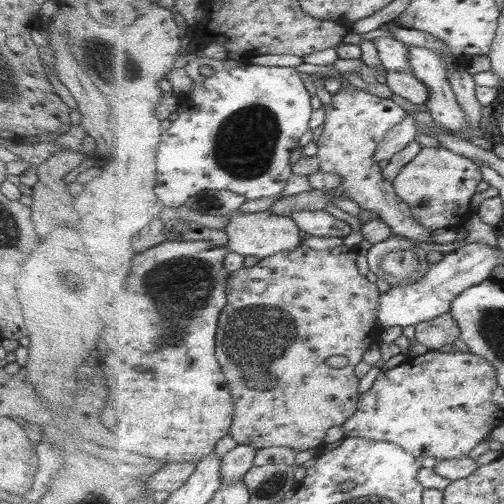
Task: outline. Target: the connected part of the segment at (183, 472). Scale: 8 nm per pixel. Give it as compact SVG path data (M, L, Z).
M195 462L170 463L165 468L151 475L147 486L151 492L168 491L173 494L183 487L196 471Z

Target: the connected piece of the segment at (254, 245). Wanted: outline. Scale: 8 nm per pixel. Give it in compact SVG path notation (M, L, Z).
M236 211L229 216L224 232L229 237L226 244L230 251L243 256L259 256L261 259L296 249L303 237L299 225L289 215L275 214L271 211L243 212Z

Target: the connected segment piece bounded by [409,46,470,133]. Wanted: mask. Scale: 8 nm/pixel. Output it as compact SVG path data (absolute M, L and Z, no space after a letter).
M409 46L409 62L413 67L413 75L431 89L426 108L432 112L434 119L445 129L455 132L470 132L470 122L462 106L458 103L458 95L451 86L450 75L447 74L447 62L437 52L419 46Z

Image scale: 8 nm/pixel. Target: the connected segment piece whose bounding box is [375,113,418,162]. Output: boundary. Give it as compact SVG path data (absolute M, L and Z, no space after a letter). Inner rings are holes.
M408 113L406 119L394 126L379 144L378 149L375 150L375 161L388 160L391 162L395 154L411 145L411 142L414 142L417 137L418 122L414 119L414 114Z

